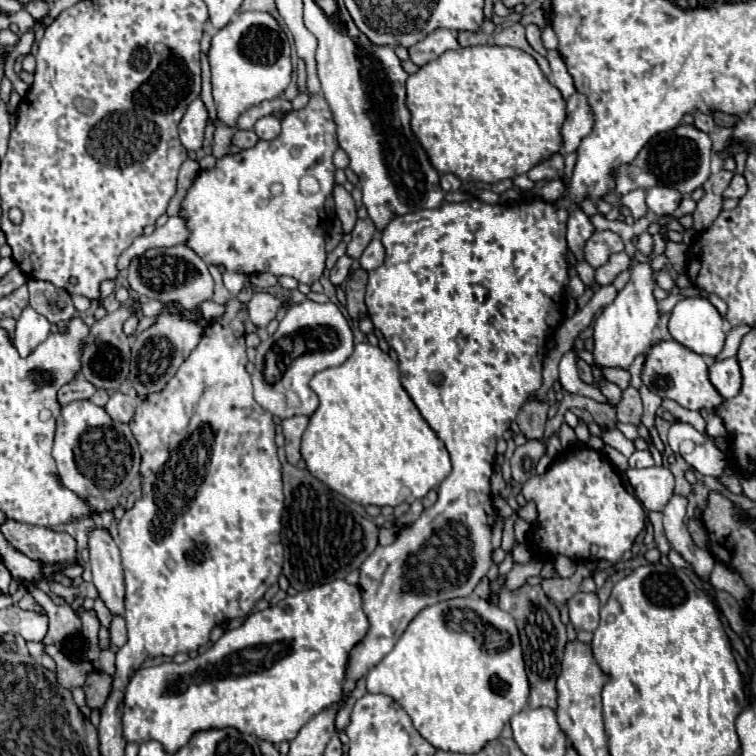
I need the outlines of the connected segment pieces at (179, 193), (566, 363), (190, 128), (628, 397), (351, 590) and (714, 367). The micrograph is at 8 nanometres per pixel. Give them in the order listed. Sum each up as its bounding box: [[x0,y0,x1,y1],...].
[[166,160,200,216],[560,350,608,404],[178,98,208,150],[616,386,642,426],[122,580,370,754],[710,358,742,398]]

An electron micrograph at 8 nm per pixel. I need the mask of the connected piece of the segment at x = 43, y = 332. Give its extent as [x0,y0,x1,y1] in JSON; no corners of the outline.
[14,306,52,356]

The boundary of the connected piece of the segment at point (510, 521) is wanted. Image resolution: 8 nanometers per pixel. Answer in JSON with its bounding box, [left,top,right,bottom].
[502,516,514,550]

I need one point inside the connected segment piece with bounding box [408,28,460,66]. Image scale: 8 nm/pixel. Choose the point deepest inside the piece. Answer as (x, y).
(435, 45)

